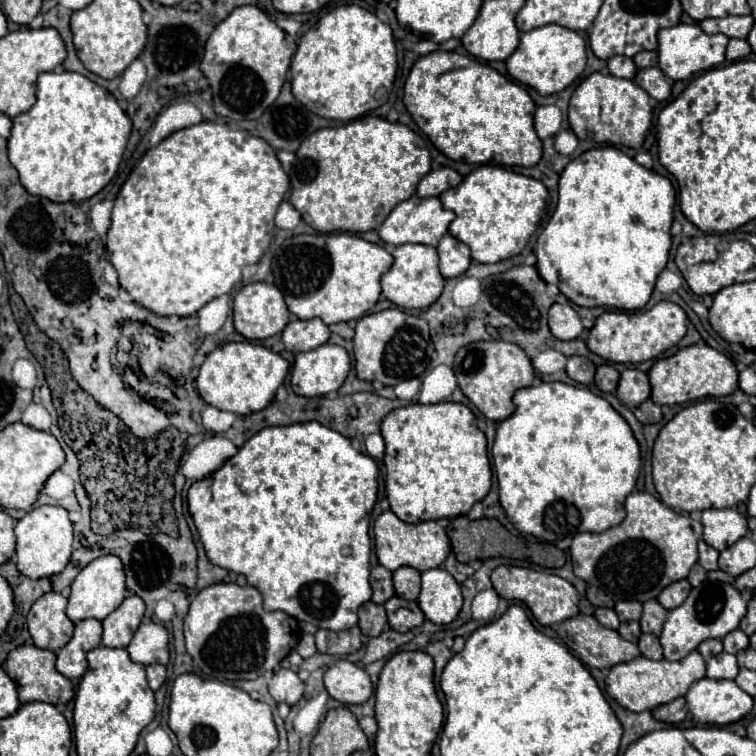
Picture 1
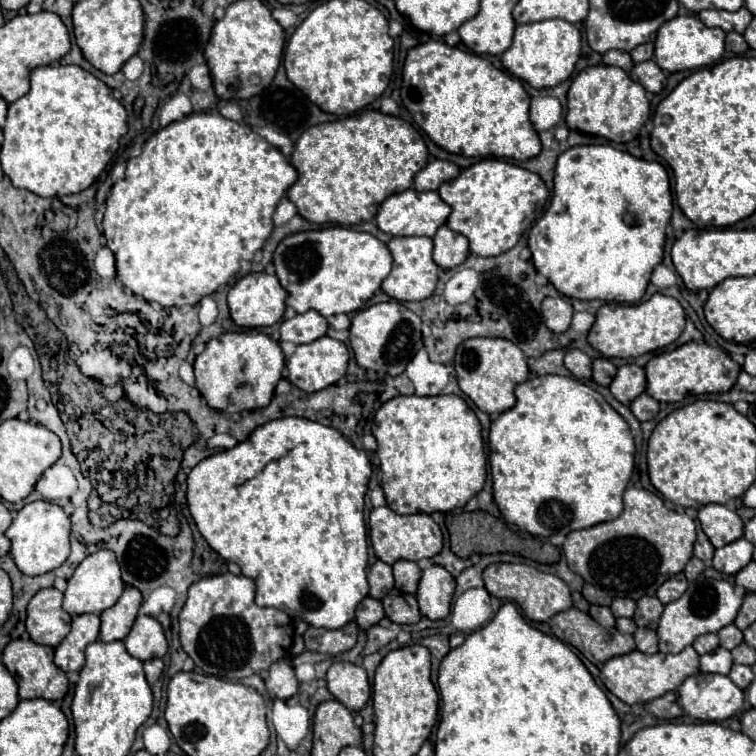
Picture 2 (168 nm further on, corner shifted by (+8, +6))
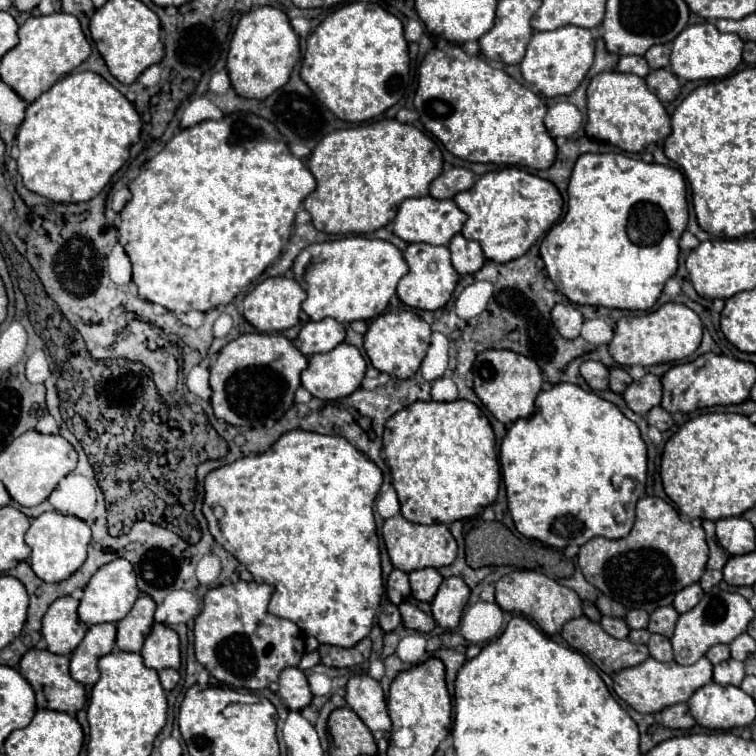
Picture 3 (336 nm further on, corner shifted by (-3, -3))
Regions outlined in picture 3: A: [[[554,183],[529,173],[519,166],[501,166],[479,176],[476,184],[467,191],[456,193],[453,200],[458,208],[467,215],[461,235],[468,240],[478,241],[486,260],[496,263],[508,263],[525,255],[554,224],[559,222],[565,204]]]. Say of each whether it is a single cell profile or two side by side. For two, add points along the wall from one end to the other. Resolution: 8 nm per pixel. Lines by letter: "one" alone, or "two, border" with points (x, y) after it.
A: one

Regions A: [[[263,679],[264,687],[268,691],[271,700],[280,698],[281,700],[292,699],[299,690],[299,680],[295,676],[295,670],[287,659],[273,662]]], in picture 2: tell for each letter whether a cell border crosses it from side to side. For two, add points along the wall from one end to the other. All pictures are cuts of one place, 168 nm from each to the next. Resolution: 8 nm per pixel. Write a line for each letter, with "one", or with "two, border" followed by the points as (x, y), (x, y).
A: one

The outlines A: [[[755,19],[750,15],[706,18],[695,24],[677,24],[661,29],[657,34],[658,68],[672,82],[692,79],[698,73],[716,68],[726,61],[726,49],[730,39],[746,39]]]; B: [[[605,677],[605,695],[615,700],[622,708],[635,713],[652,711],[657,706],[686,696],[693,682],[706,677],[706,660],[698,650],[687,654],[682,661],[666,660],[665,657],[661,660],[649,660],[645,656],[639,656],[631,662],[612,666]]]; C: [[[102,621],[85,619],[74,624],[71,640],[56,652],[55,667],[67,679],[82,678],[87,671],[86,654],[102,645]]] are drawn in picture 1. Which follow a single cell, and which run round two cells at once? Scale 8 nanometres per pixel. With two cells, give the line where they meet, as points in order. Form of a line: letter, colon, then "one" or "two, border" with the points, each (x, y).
A: two, border (699, 22), (700, 27), (706, 33), (720, 32), (730, 38)
B: one
C: one

